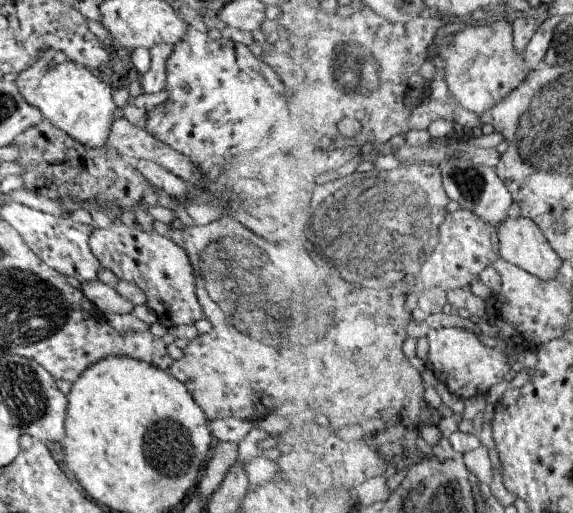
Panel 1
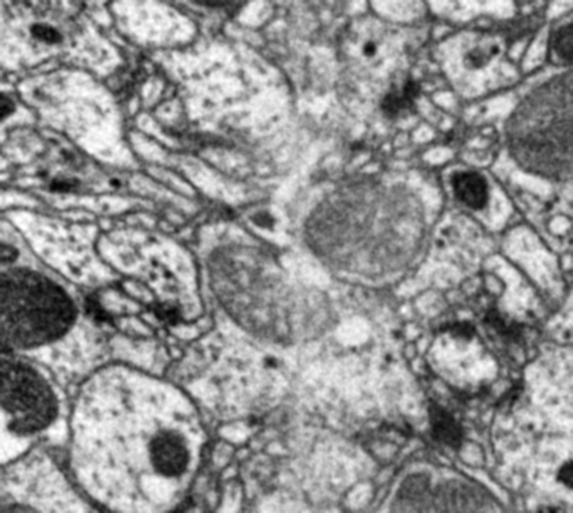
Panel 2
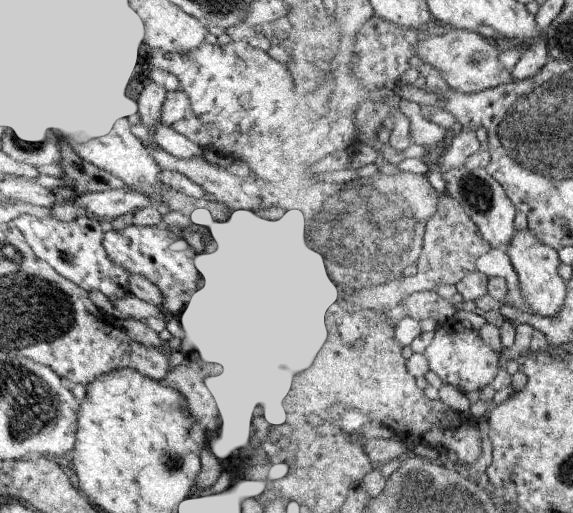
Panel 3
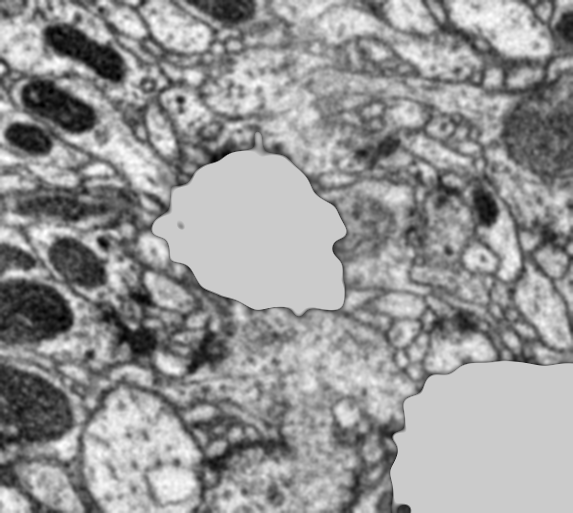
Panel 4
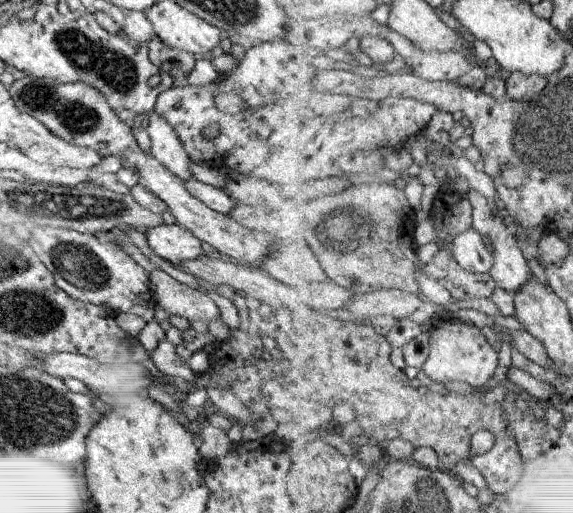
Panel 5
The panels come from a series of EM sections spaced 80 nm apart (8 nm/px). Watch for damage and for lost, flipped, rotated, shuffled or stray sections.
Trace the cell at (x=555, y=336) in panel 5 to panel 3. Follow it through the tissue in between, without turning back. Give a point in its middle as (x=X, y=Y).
(x=539, y=267)

